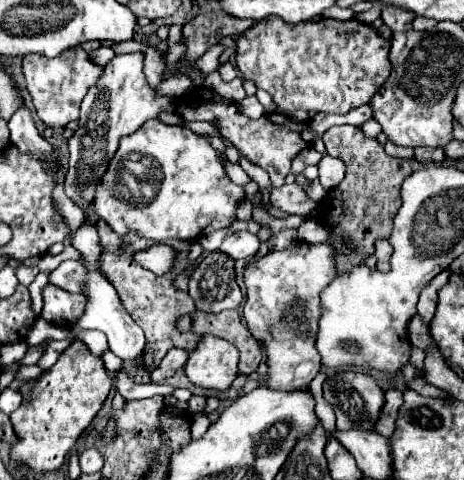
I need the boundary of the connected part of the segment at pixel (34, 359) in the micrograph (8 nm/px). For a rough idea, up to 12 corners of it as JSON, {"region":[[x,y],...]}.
{"region":[[46,343],[29,347],[21,365],[35,365],[41,358]]}

